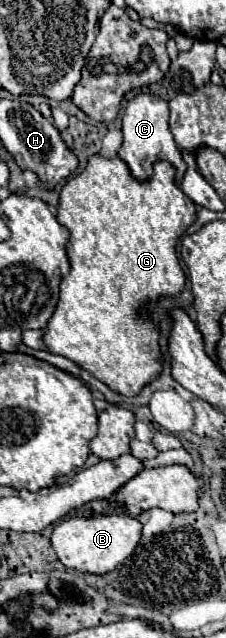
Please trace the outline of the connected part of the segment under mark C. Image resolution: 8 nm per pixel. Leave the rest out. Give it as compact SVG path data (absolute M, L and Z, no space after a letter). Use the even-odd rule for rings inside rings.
M139 93L133 99L129 99L127 107L125 107L125 115L123 115L123 147L119 149L119 157L129 165L131 173L137 179L147 179L153 173L153 163L157 159L167 159L175 165L177 169L177 183L183 179L187 165L181 159L181 153L175 145L175 139L171 137L171 129L169 129L169 103L153 93Z

